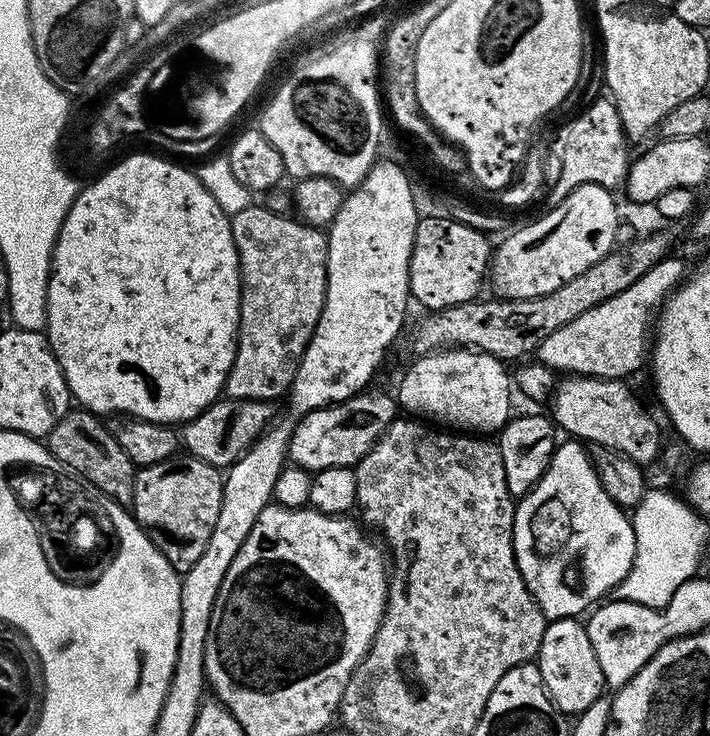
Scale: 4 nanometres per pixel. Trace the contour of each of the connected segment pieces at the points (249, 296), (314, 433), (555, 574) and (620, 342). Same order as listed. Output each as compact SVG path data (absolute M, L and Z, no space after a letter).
M253 202L246 210L238 210L230 216L240 263L240 330L223 395L229 400L276 402L291 389L302 354L318 326L318 318L322 318L328 281L328 238L319 228L312 228L291 215L274 212L267 206L259 208L258 204Z
M384 392L373 396L351 396L340 404L319 408L299 417L292 425L292 437L288 443L288 460L297 468L308 472L326 470L330 466L352 468L372 449L384 435L384 431L398 419L398 404Z
M575 438L565 441L557 447L540 481L519 497L512 531L518 570L548 622L583 617L593 605L603 601L630 574L636 549L629 513L619 508L602 488L587 447Z
M675 258L660 260L626 290L594 305L586 310L586 314L578 314L578 318L566 322L566 326L558 326L558 330L547 336L536 349L535 359L560 374L600 376L603 380L628 378L643 364L645 367L650 356L654 321L665 300L680 287L685 276L682 261Z

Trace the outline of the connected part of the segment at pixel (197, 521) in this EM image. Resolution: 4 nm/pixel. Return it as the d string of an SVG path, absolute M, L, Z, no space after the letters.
M182 454L139 467L130 510L173 569L181 574L201 558L218 522L224 493L223 475L209 463Z

